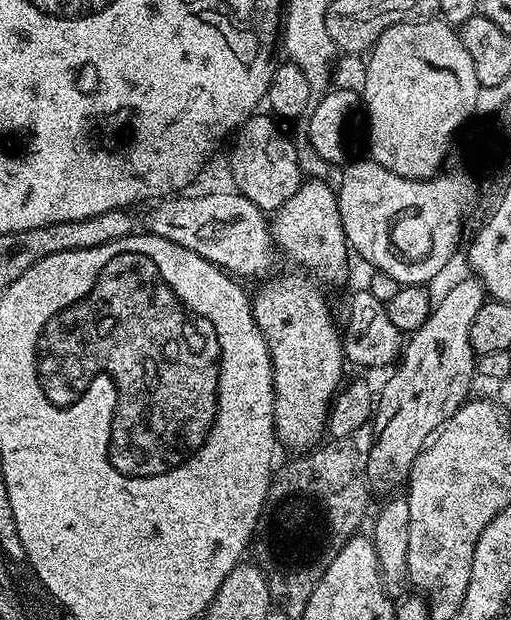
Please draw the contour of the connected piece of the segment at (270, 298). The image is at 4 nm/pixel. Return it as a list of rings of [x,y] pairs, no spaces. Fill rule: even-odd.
[[[305,179],[300,188],[281,208],[276,209],[270,220],[272,239],[279,251],[288,260],[293,260],[300,268],[308,272],[288,272],[277,280],[268,278],[251,297],[252,317],[266,338],[266,346],[272,359],[272,378],[274,388],[274,422],[276,438],[288,448],[312,450],[321,443],[328,423],[328,409],[342,388],[340,379],[346,369],[342,332],[336,329],[336,320],[332,317],[332,308],[320,290],[320,284],[332,284],[340,280],[347,270],[347,258],[350,245],[346,230],[342,226],[342,214],[336,201],[336,192],[323,179]]]

